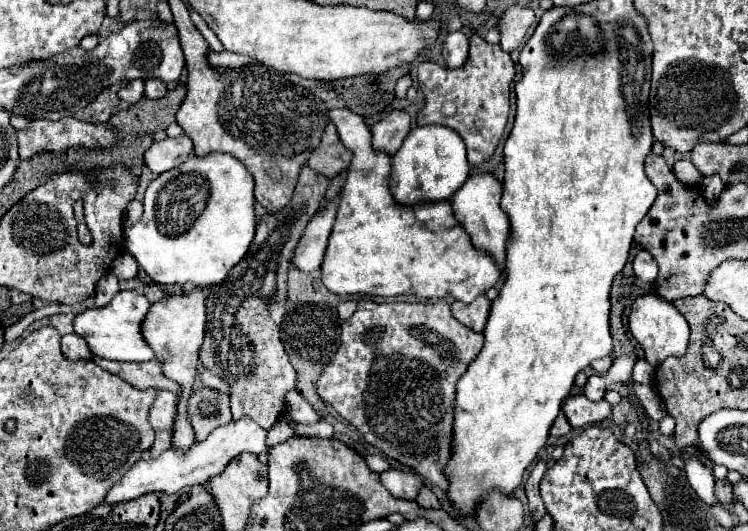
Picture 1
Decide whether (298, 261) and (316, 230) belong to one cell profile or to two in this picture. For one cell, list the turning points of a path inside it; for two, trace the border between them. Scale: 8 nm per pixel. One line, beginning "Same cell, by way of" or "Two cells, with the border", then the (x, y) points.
Same cell, by way of (312, 247)

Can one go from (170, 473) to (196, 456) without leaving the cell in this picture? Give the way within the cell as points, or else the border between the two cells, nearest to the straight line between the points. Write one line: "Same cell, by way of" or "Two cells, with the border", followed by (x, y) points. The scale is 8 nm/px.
Same cell, by way of (183, 468)

